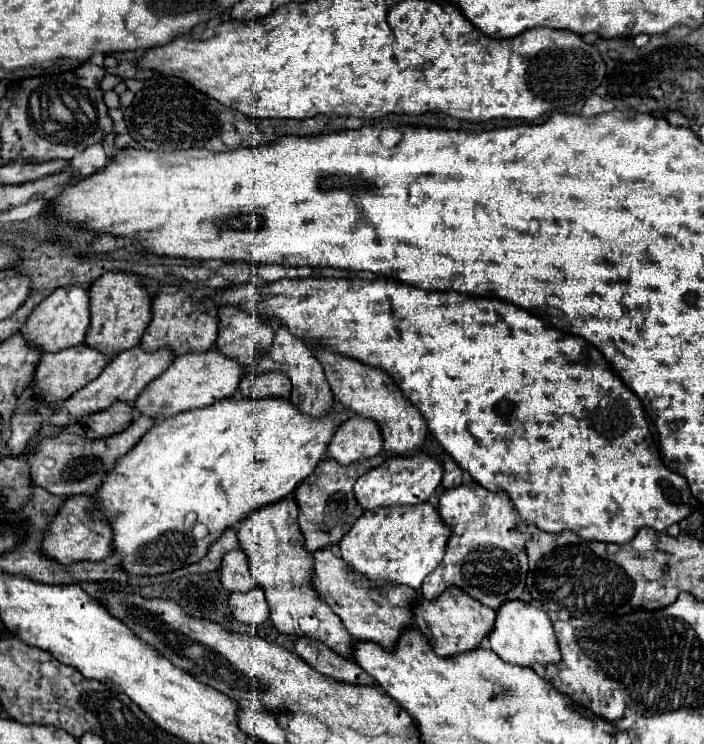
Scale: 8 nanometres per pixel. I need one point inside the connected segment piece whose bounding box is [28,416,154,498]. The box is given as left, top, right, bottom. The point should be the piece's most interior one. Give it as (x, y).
(66, 469)

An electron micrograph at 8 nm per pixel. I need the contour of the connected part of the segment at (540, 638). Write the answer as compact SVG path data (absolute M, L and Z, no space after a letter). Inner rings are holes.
M510 600L500 606L496 612L496 626L488 638L490 650L496 652L504 662L518 666L548 666L562 660L558 640L552 630L552 622L548 614L536 606L530 606L522 600Z

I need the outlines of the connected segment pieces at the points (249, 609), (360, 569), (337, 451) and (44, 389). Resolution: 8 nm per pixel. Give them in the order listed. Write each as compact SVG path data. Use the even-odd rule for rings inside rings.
M256 586L250 592L230 594L228 606L230 606L230 610L234 610L234 618L248 626L260 626L262 622L268 620L268 614L270 614L260 586Z
M426 502L364 512L338 546L340 558L352 572L362 576L360 580L354 580L354 586L384 588L388 584L404 584L418 590L422 580L438 566L438 562L442 562L448 538L450 530L440 520L438 510Z
M352 416L342 422L328 444L328 456L348 466L352 462L380 454L382 434L374 424L376 422L362 416Z
M86 344L68 348L68 350L60 350L54 354L42 354L38 366L36 366L36 374L34 374L34 396L36 400L46 400L48 404L58 402L58 400L66 400L70 398L76 390L84 388L88 382L92 382L100 370L104 370L104 366L110 362L110 358L94 348L88 348Z

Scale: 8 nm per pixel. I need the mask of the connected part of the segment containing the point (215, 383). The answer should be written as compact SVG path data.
M212 348L208 352L182 354L172 360L172 364L168 366L168 370L162 376L152 380L142 390L142 396L138 396L134 402L134 408L140 414L150 414L150 418L154 418L154 422L158 424L178 412L204 408L218 400L230 398L236 392L240 378L242 378L242 366L236 360L220 354L216 348Z

